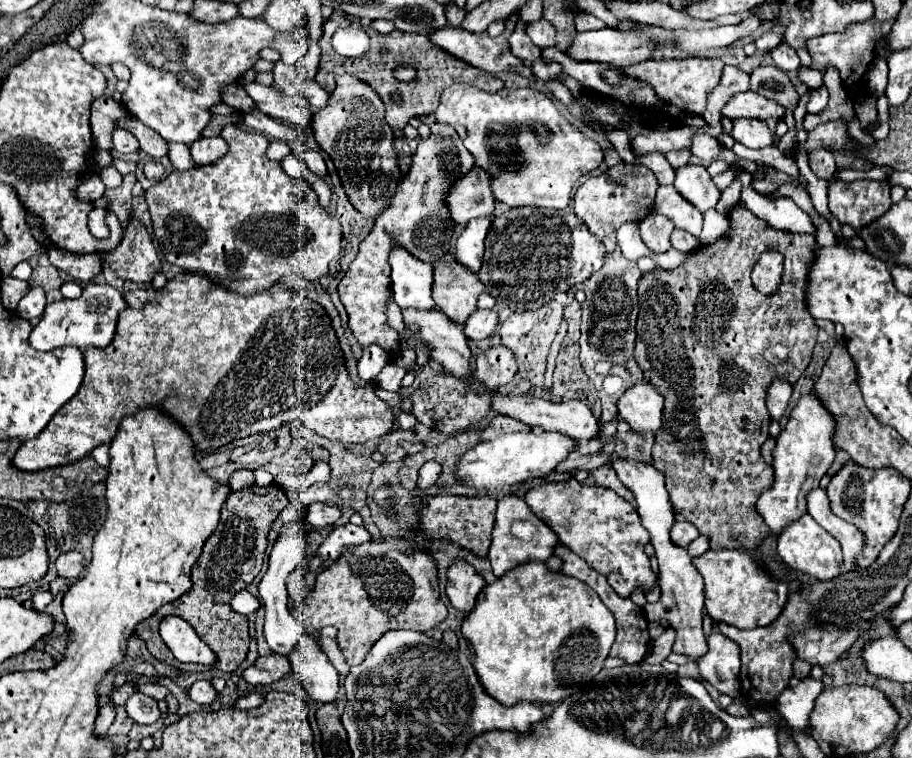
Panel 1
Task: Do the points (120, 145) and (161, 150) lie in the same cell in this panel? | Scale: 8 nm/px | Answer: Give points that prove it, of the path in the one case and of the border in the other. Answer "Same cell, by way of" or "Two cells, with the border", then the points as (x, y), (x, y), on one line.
Two cells, with the border (116, 129), (131, 132), (138, 140), (140, 150)

